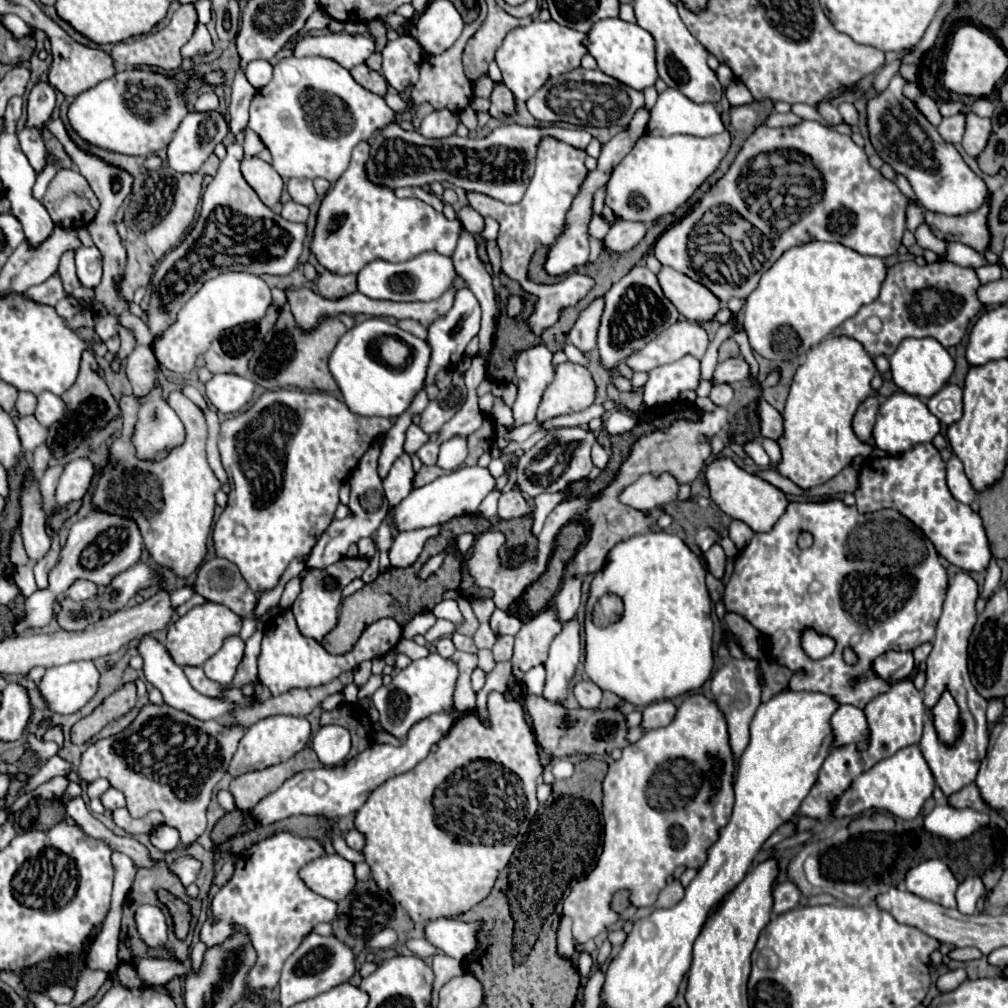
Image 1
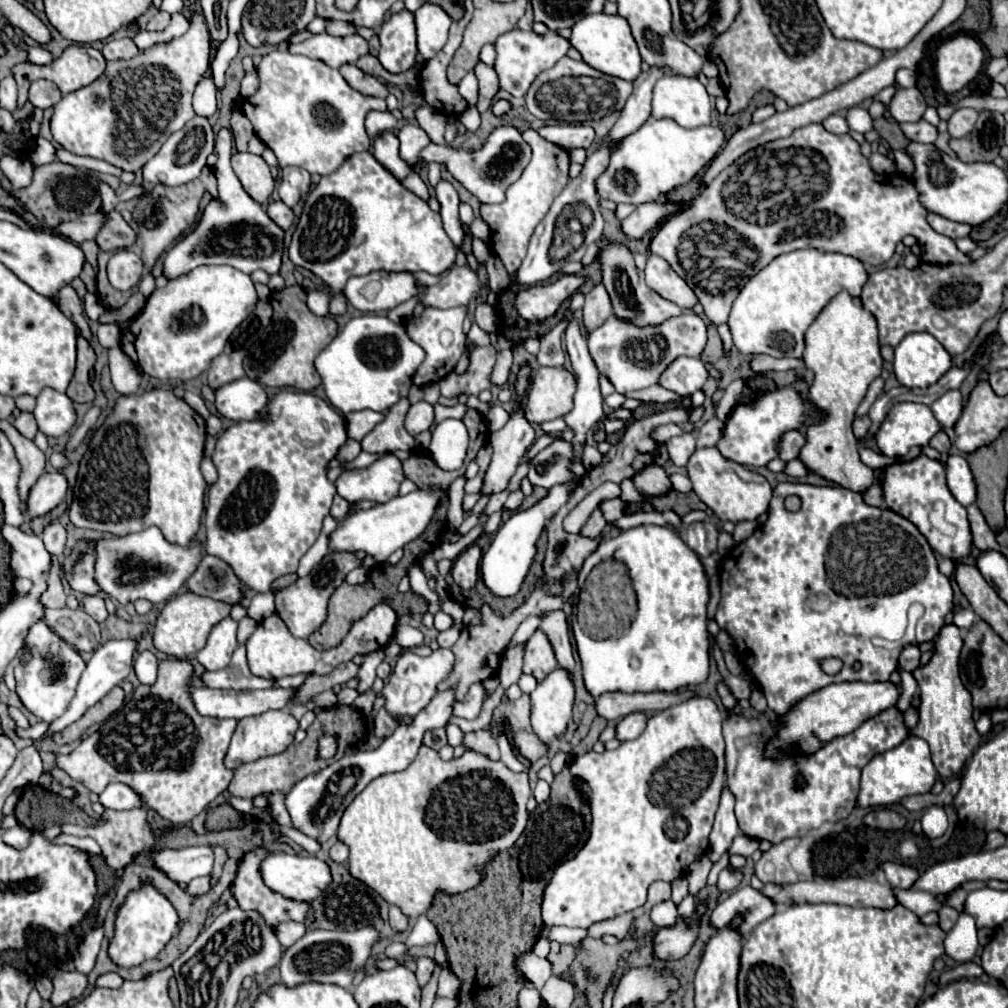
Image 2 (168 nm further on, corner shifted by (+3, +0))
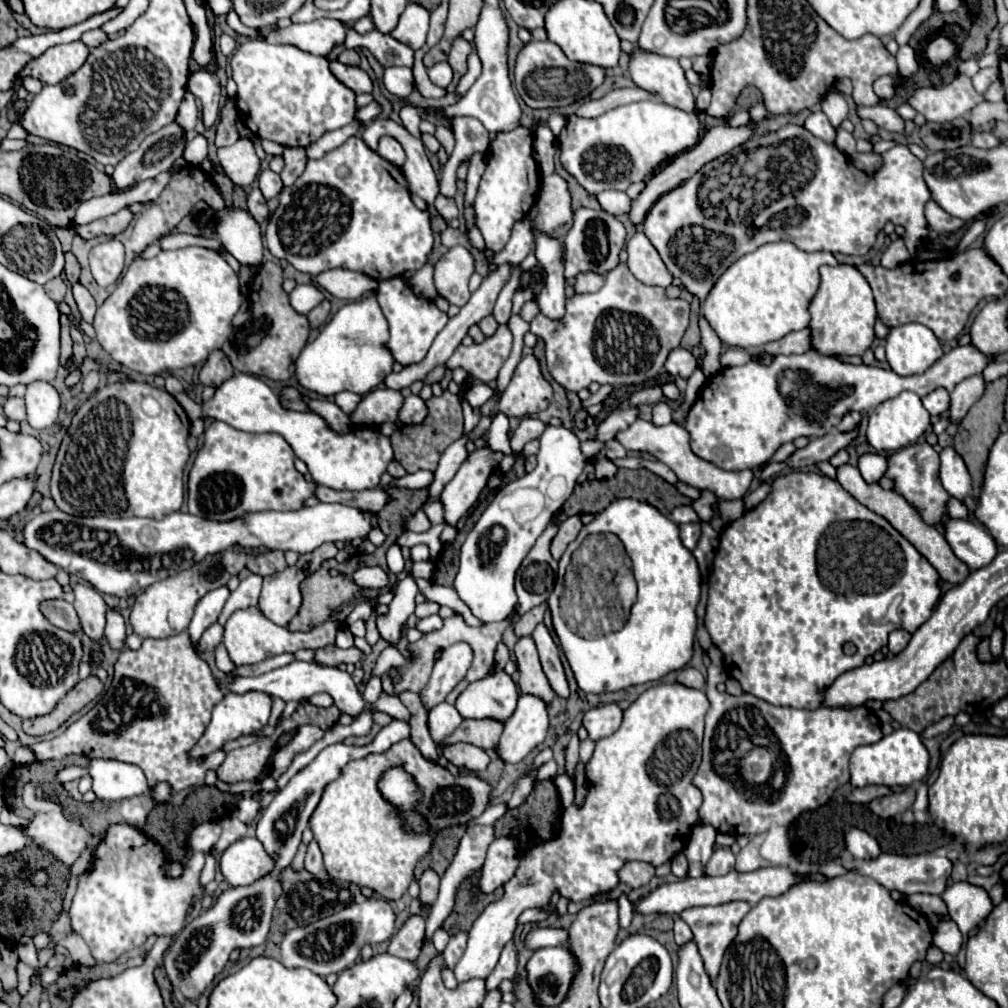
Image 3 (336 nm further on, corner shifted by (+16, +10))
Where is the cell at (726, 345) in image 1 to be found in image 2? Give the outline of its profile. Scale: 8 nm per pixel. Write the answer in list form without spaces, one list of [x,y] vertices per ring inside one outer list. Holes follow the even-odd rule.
[[[709,326],[707,330],[709,330],[709,340],[707,340],[707,346],[701,354],[701,360],[709,362],[709,364],[715,364],[723,356],[723,342],[721,342],[715,326]]]

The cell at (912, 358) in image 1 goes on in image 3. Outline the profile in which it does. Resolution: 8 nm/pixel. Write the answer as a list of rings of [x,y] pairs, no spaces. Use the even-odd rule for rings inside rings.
[[[904,324],[890,328],[886,336],[886,358],[900,376],[926,372],[942,358],[942,346],[934,332],[922,324]]]

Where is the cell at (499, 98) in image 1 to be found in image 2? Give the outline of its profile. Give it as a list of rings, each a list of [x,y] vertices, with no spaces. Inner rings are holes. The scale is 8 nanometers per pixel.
[[[477,62],[475,74],[479,78],[479,102],[477,102],[477,110],[483,114],[483,112],[489,112],[489,108],[493,106],[493,100],[495,100],[497,92],[501,90],[501,86],[499,86],[495,70],[491,66],[485,66],[483,62]]]

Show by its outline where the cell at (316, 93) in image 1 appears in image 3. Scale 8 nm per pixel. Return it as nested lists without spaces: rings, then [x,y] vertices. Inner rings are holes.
[[[252,38],[236,48],[230,68],[232,80],[238,86],[236,106],[240,120],[262,140],[308,148],[324,132],[338,130],[354,118],[356,94],[332,76],[324,56]]]

